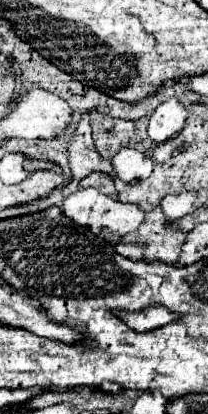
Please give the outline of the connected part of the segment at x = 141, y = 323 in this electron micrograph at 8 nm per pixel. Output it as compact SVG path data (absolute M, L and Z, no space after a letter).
M150 307L150 309L144 309L140 313L122 313L122 319L132 327L132 329L138 329L140 333L144 331L150 331L150 329L156 329L160 325L166 325L174 319L176 315L172 315L170 311L166 311L164 307Z

